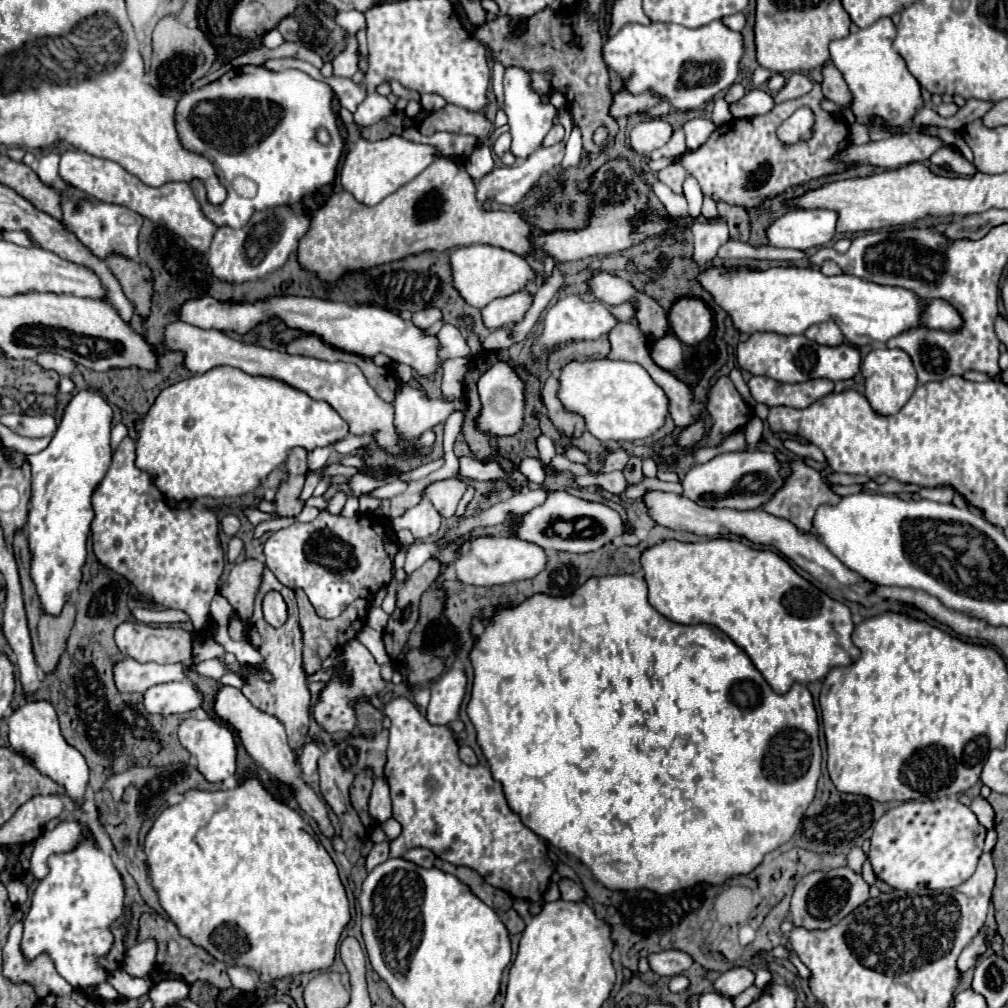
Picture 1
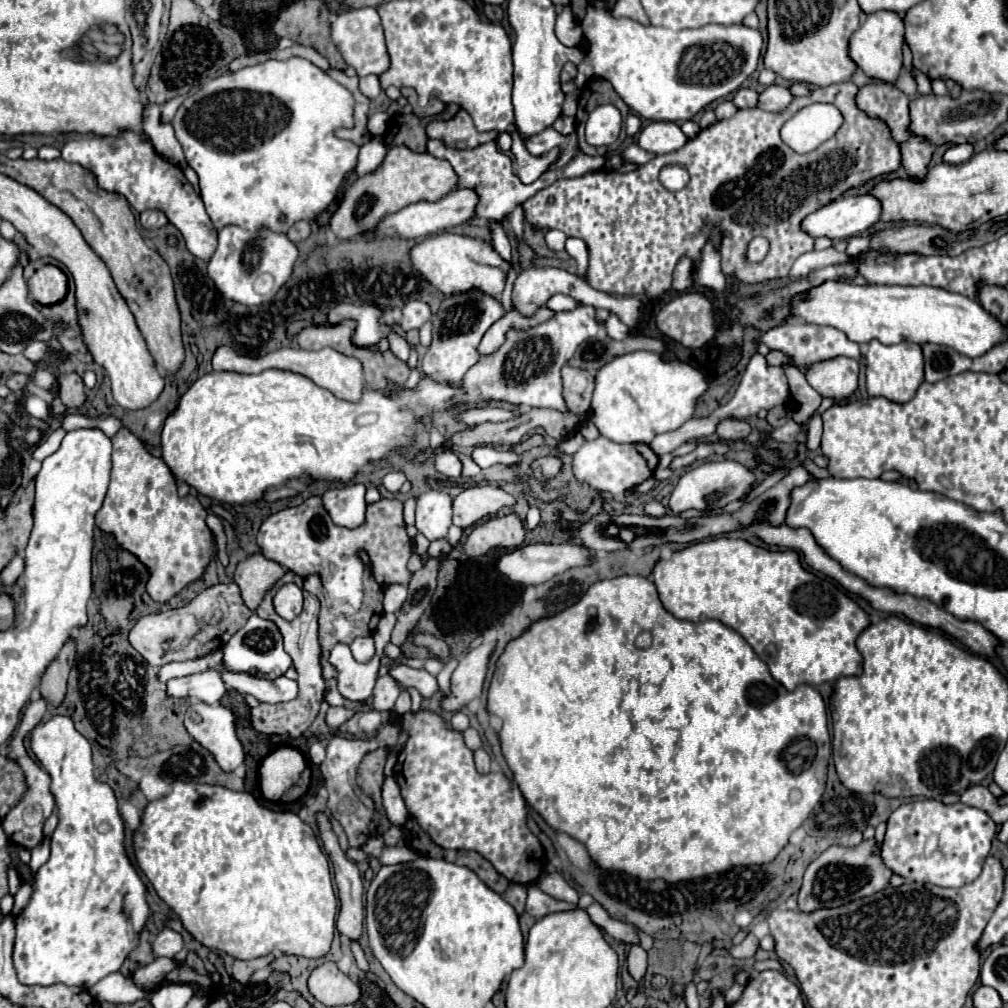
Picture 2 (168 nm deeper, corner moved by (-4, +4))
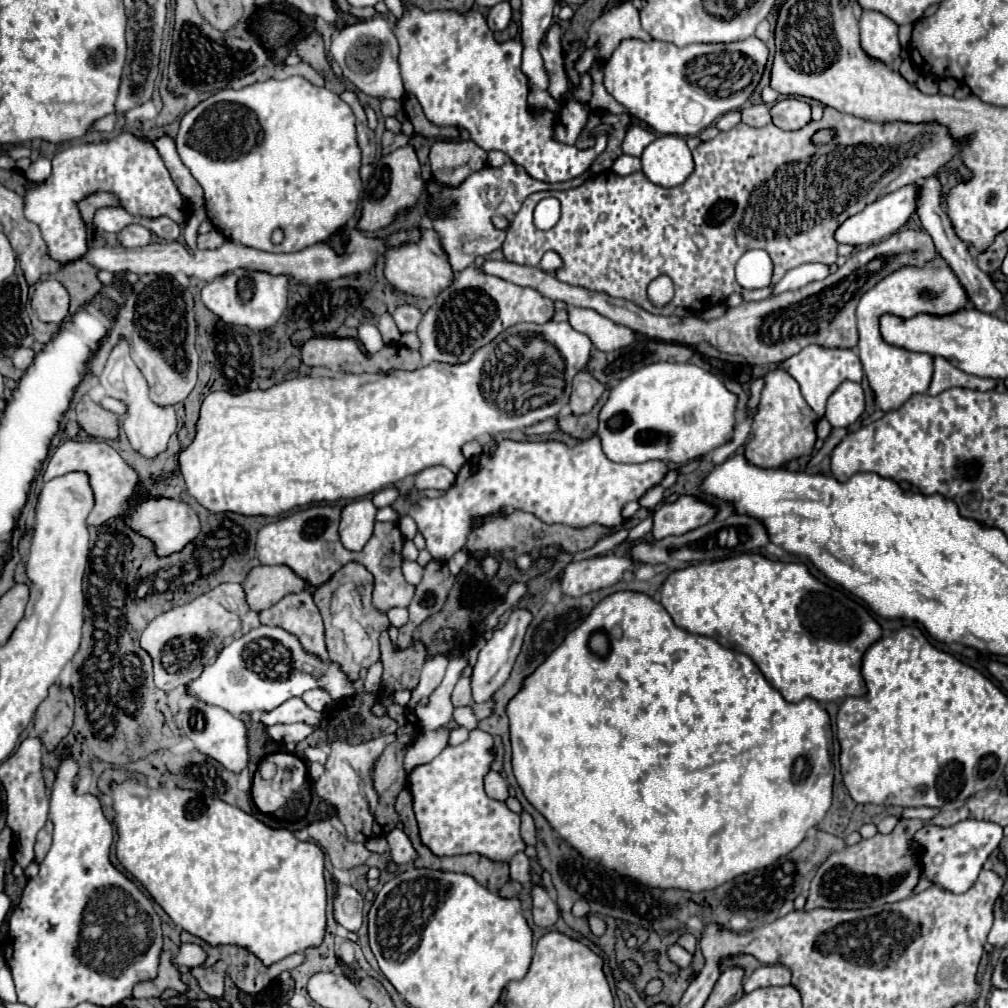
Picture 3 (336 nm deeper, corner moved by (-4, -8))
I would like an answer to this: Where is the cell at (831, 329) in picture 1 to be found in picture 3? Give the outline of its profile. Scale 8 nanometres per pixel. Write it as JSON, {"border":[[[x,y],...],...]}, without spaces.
{"border":[[[809,344],[801,352],[789,356],[787,360],[779,362],[777,368],[789,372],[801,386],[805,402],[811,406],[811,410],[821,418],[825,414],[825,402],[831,396],[831,392],[843,382],[843,380],[853,380],[861,382],[863,378],[863,368],[859,354],[853,348],[823,348],[819,344]]]}

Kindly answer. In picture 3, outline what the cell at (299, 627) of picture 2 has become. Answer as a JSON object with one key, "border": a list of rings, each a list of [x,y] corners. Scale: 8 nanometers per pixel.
{"border":[[[309,590],[287,594],[275,606],[263,610],[259,618],[261,624],[279,626],[297,636],[307,654],[313,654],[323,662],[327,660],[327,650],[323,642],[323,620],[317,606],[313,604]]]}

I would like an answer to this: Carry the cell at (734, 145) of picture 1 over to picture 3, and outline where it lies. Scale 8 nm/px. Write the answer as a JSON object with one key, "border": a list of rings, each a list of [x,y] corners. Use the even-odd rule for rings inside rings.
{"border":[[[827,106],[819,122],[811,120],[807,126],[791,132],[773,124],[753,128],[743,122],[727,132],[719,132],[713,140],[701,142],[693,150],[695,170],[675,188],[653,184],[647,176],[643,176],[643,172],[619,176],[607,170],[595,174],[579,188],[565,192],[535,192],[523,202],[517,214],[509,214],[507,218],[495,216],[493,224],[497,228],[505,228],[507,220],[511,222],[503,242],[503,252],[509,262],[537,266],[547,250],[555,250],[563,260],[563,266],[555,272],[555,276],[565,284],[625,298],[639,308],[661,316],[673,314],[677,306],[707,310],[721,304],[733,292],[741,294],[747,302],[763,300],[773,294],[773,286],[795,266],[807,262],[823,262],[827,266],[835,264],[839,244],[835,242],[833,232],[847,216],[853,216],[867,206],[867,196],[871,204],[901,184],[907,186],[935,174],[953,156],[957,156],[961,148],[963,144],[951,136],[949,128],[937,122],[871,122]],[[829,126],[839,132],[837,140],[831,142],[831,146],[811,146],[811,132]],[[549,196],[561,202],[561,220],[551,230],[539,230],[533,224],[533,210],[541,198]],[[749,248],[763,248],[773,258],[773,280],[769,286],[759,290],[745,290],[735,280],[735,262]],[[661,274],[673,280],[675,296],[667,306],[657,308],[647,298],[647,286]]]}

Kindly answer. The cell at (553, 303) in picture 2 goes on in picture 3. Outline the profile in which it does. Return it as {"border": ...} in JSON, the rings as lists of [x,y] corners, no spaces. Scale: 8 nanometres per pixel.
{"border":[[[569,308],[569,324],[581,332],[587,334],[589,340],[597,350],[611,352],[619,350],[623,346],[629,346],[635,338],[633,330],[615,324],[613,320],[597,314],[589,308]]]}

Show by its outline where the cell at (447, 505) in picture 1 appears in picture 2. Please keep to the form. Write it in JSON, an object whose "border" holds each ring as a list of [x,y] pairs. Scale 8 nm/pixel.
{"border":[[[493,486],[467,488],[453,502],[453,524],[465,530],[479,522],[481,518],[493,516],[501,508],[511,508],[513,504],[515,498],[501,488]]]}

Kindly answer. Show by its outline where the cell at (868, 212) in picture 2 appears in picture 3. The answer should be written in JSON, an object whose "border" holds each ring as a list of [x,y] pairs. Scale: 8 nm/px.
{"border":[[[909,184],[903,186],[887,196],[881,196],[879,200],[871,202],[867,208],[863,208],[859,214],[849,216],[843,224],[839,224],[839,228],[835,230],[835,240],[839,244],[851,244],[851,246],[863,246],[863,244],[875,244],[887,236],[891,236],[893,232],[897,232],[907,220],[909,216],[917,210],[915,206],[915,196],[917,196],[917,184]]]}

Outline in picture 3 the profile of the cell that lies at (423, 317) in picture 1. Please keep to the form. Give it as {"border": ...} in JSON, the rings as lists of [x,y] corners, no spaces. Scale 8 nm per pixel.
{"border":[[[401,306],[401,308],[397,308],[393,312],[393,320],[395,320],[395,324],[397,324],[401,334],[415,332],[419,322],[421,322],[421,318],[423,318],[423,314],[415,306]]]}

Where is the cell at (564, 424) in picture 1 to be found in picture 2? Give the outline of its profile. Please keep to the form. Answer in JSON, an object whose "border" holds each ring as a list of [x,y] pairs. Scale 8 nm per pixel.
{"border":[[[563,366],[563,398],[571,412],[575,414],[589,412],[593,388],[595,376],[591,372],[573,366]]]}

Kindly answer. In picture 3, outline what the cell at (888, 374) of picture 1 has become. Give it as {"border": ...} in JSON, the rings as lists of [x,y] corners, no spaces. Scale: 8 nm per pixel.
{"border":[[[937,256],[935,264],[927,264],[927,268],[901,268],[885,276],[875,288],[871,288],[867,294],[861,296],[861,302],[857,306],[857,328],[859,328],[857,348],[865,376],[875,394],[875,406],[879,410],[883,412],[897,410],[913,394],[927,392],[933,376],[933,358],[929,354],[907,352],[903,348],[895,348],[883,342],[879,334],[879,316],[897,314],[907,318],[919,312],[943,316],[967,306],[969,300],[967,294],[963,292],[963,286],[959,284],[959,280],[955,280],[955,274],[951,272],[951,268],[947,268],[947,262],[941,256]]]}

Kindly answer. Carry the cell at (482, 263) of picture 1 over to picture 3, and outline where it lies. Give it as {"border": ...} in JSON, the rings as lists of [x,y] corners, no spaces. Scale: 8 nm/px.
{"border":[[[423,228],[421,240],[417,244],[403,244],[385,252],[385,278],[407,294],[419,298],[435,298],[439,292],[449,288],[455,280],[455,272],[447,260],[447,252],[441,246],[441,240],[433,228]]]}

